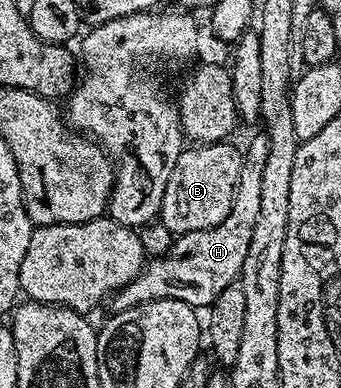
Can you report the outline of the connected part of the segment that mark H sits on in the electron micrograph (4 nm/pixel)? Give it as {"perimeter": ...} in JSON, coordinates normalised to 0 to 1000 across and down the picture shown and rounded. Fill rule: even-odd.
{"perimeter":[[[774,343],[754,351],[721,376],[707,415],[701,477],[689,487],[689,518],[677,549],[619,590],[584,590],[545,606],[516,608],[487,657],[440,665],[413,701],[328,763],[334,804],[370,802],[411,781],[440,781],[457,771],[510,771],[537,776],[569,796],[622,791],[630,765],[666,745],[666,735],[707,716],[713,670],[736,631],[736,601],[748,590],[748,567],[760,562],[760,515],[771,466],[771,423],[783,415],[789,358]]]}

